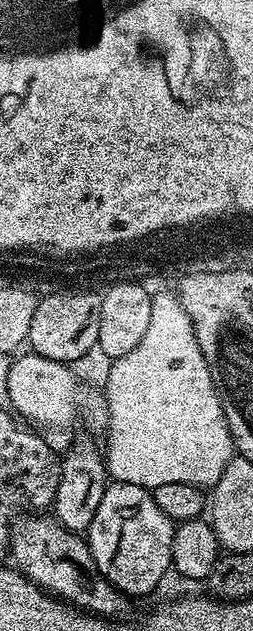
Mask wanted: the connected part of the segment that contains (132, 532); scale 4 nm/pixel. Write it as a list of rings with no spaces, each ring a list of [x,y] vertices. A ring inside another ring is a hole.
[[[107,483],[104,498],[100,498],[100,507],[92,517],[90,527],[84,533],[84,539],[90,545],[92,558],[96,562],[98,575],[104,577],[111,586],[127,598],[146,596],[171,571],[172,538],[174,537],[175,521],[169,520],[156,506],[154,493],[151,489],[132,486],[131,484]]]

